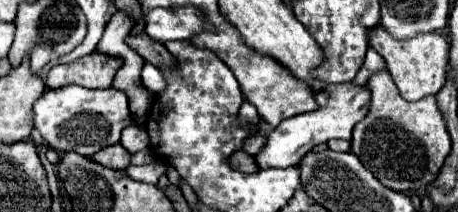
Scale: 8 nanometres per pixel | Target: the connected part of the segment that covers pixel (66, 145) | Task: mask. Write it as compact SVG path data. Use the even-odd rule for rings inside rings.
M66 85L58 89L46 89L34 105L34 127L58 153L78 151L84 157L92 157L96 151L119 143L122 129L128 125L132 125L128 97L124 91L114 87L86 89L80 85ZM96 115L104 115L104 119L112 123L112 131L104 131L104 119L96 119Z

